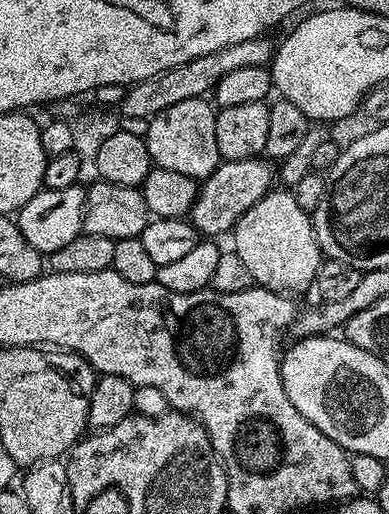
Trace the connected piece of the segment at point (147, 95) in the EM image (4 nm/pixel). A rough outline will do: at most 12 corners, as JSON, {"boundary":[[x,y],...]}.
{"boundary":[[268,36],[158,72],[118,107],[147,120],[181,100],[211,95],[238,68],[268,66]]}

